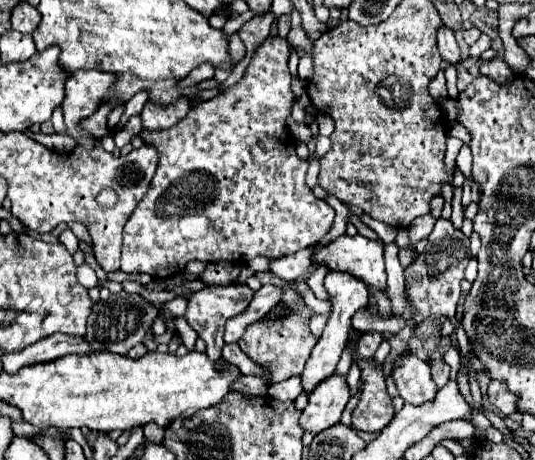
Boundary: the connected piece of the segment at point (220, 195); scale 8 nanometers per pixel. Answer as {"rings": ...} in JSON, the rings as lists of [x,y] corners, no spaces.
{"rings":[[[267,37],[253,53],[251,63],[247,65],[243,77],[239,79],[239,83],[235,83],[233,87],[225,89],[219,97],[209,99],[199,103],[197,107],[190,109],[189,113],[180,121],[177,121],[171,129],[165,131],[141,131],[139,135],[153,145],[159,153],[161,153],[161,161],[157,167],[157,173],[149,185],[149,191],[145,193],[145,197],[139,201],[137,209],[131,213],[129,221],[125,223],[123,229],[123,249],[121,249],[121,271],[125,273],[147,273],[151,277],[173,277],[173,273],[179,273],[185,269],[185,265],[193,259],[205,261],[205,263],[213,263],[213,261],[231,261],[231,263],[247,263],[249,259],[261,255],[261,257],[269,257],[269,259],[277,259],[277,257],[285,257],[291,255],[299,249],[305,247],[313,247],[315,243],[319,243],[331,229],[333,219],[335,219],[335,209],[327,203],[321,201],[313,195],[313,191],[305,185],[305,173],[307,173],[307,161],[299,159],[295,153],[295,139],[291,139],[289,131],[287,131],[287,117],[291,115],[291,105],[293,105],[293,91],[291,91],[291,75],[287,69],[287,59],[289,59],[289,45],[285,39],[281,37]]]}

